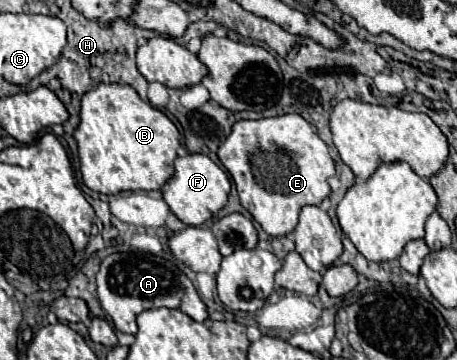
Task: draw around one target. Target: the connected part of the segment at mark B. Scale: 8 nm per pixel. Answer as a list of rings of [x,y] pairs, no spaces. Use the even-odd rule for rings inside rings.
[[[99,84],[81,98],[81,122],[75,130],[83,184],[99,194],[117,194],[125,190],[159,190],[173,174],[173,160],[179,148],[177,126],[149,102],[141,100],[131,86]]]

